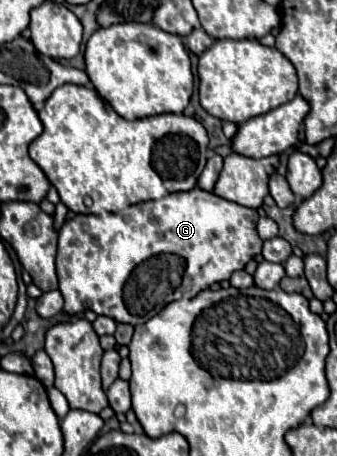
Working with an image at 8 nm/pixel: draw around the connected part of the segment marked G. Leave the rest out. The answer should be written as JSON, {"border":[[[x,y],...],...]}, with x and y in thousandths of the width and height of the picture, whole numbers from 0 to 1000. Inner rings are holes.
{"border":[[[591,410],[567,414],[567,419],[531,419],[519,428],[490,428],[484,436],[472,441],[424,441],[424,445],[401,445],[401,450],[383,450],[371,454],[365,463],[341,467],[341,471],[223,471],[217,480],[199,480],[175,507],[175,546],[169,546],[169,612],[175,612],[175,638],[187,647],[187,682],[199,691],[228,691],[228,686],[246,686],[258,678],[282,682],[288,691],[312,691],[312,695],[329,695],[341,700],[347,708],[383,708],[383,713],[412,713],[412,708],[430,708],[436,700],[460,695],[496,664],[507,660],[525,660],[525,656],[543,656],[543,651],[579,651],[591,638],[608,638],[620,634],[632,621],[650,621],[650,616],[668,616],[680,612],[697,594],[709,590],[727,590],[727,581],[774,555],[774,520],[763,515],[763,463],[757,458],[739,458],[739,454],[721,454],[709,445],[685,445],[674,436],[650,436],[650,428],[638,423],[614,423]],[[513,564],[531,564],[543,572],[543,599],[537,607],[525,612],[525,572]]]}

